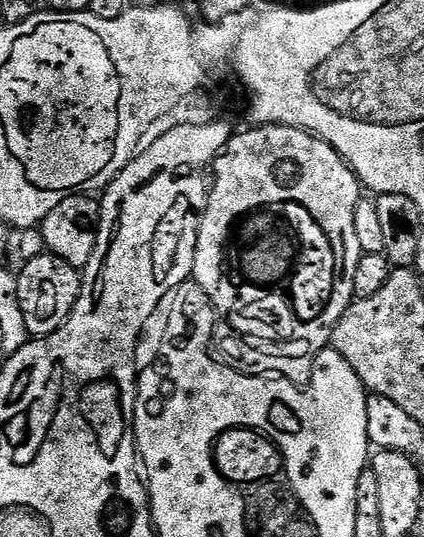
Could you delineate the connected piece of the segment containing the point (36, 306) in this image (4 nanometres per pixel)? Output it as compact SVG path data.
M48 251L39 255L39 259L31 259L20 267L21 271L16 274L19 306L29 336L33 339L49 337L69 320L81 294L82 274Z

